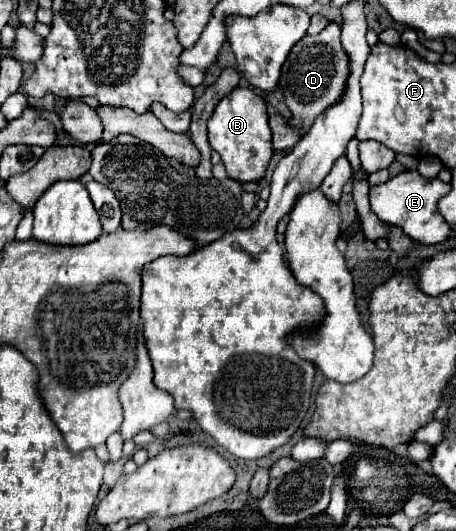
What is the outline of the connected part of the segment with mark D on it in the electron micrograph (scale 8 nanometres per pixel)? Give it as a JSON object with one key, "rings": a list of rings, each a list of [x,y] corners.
{"rings":[[[328,23],[326,29],[318,35],[302,37],[290,51],[286,63],[282,65],[280,89],[284,103],[290,109],[290,125],[302,135],[308,133],[312,121],[324,113],[328,107],[336,105],[344,93],[344,81],[348,79],[348,55],[340,43],[340,25]]]}

